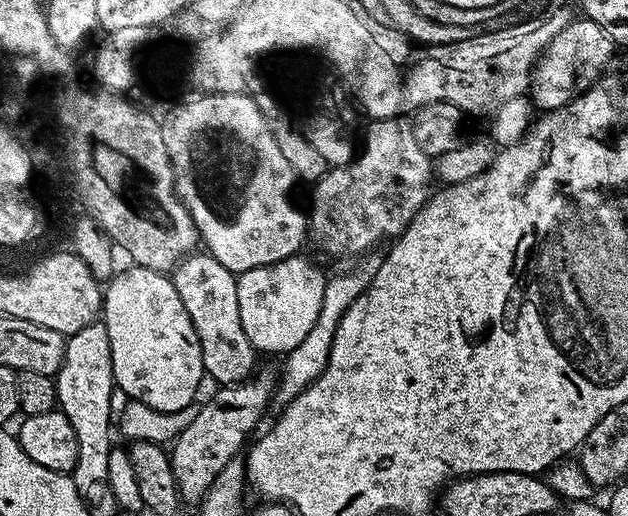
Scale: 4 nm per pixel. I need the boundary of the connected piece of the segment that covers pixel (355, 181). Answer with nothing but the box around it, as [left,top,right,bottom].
[308,118,434,259]

